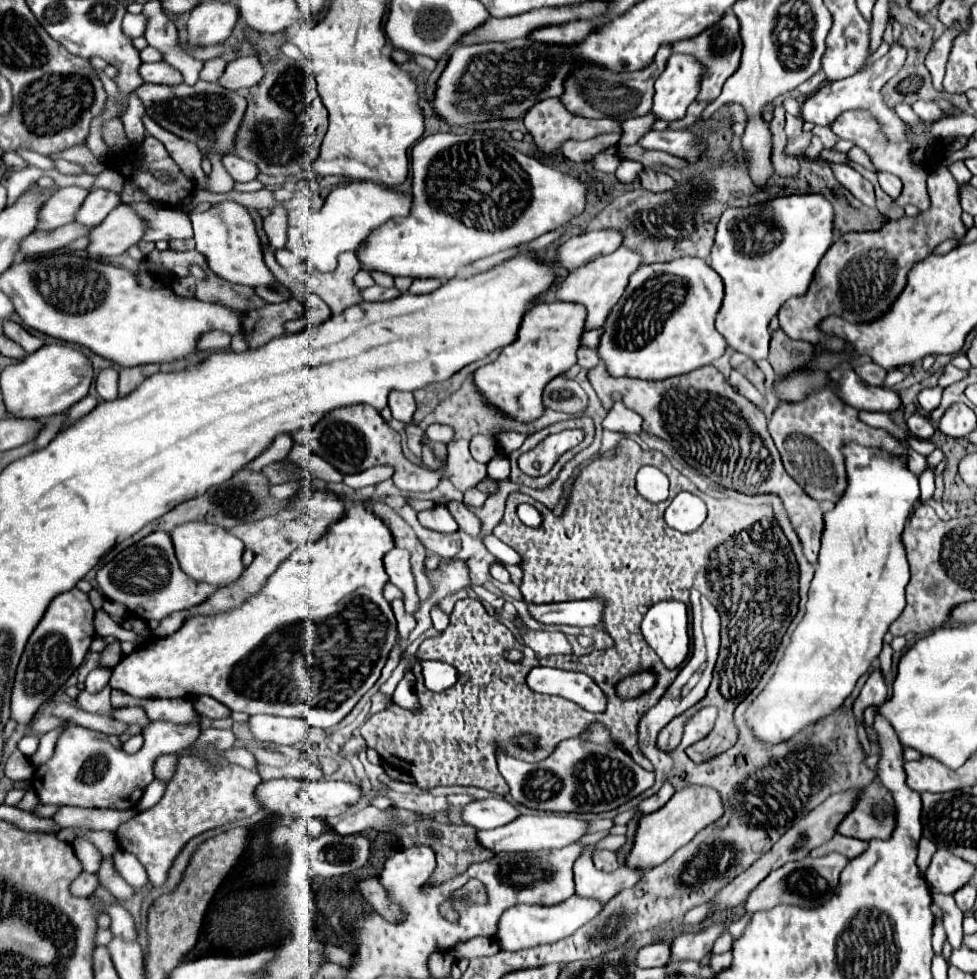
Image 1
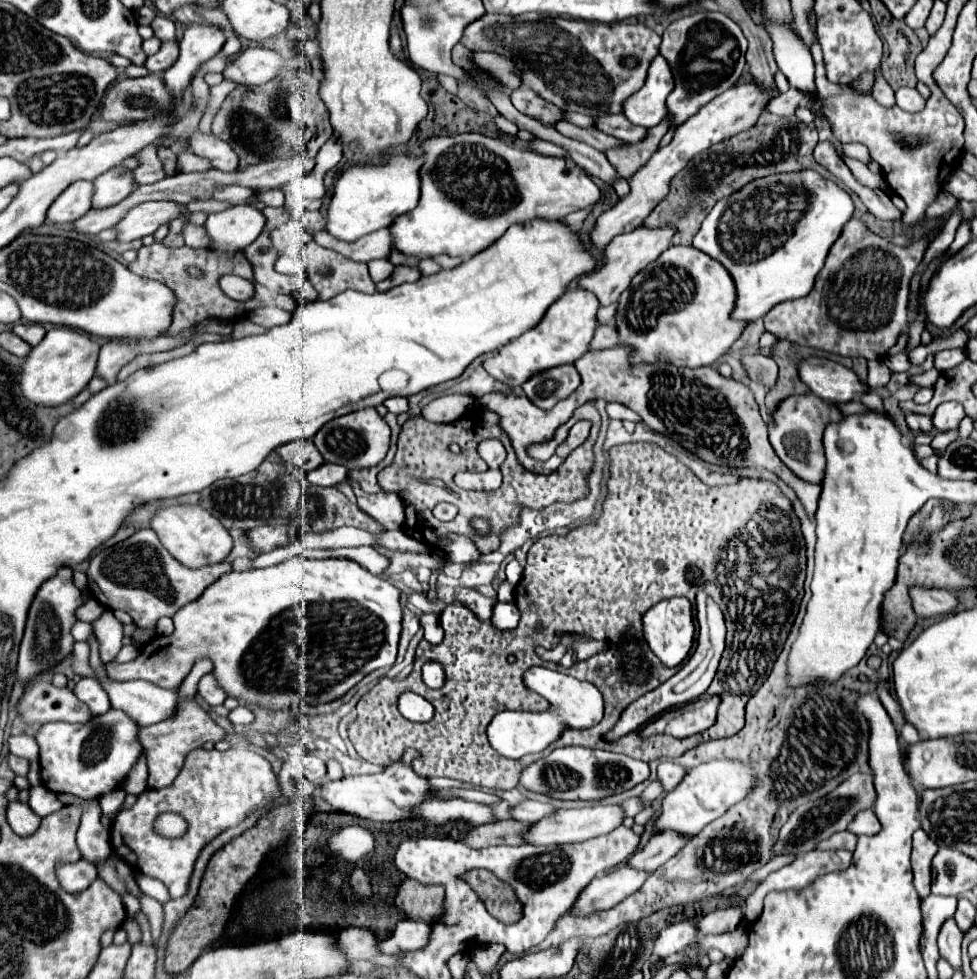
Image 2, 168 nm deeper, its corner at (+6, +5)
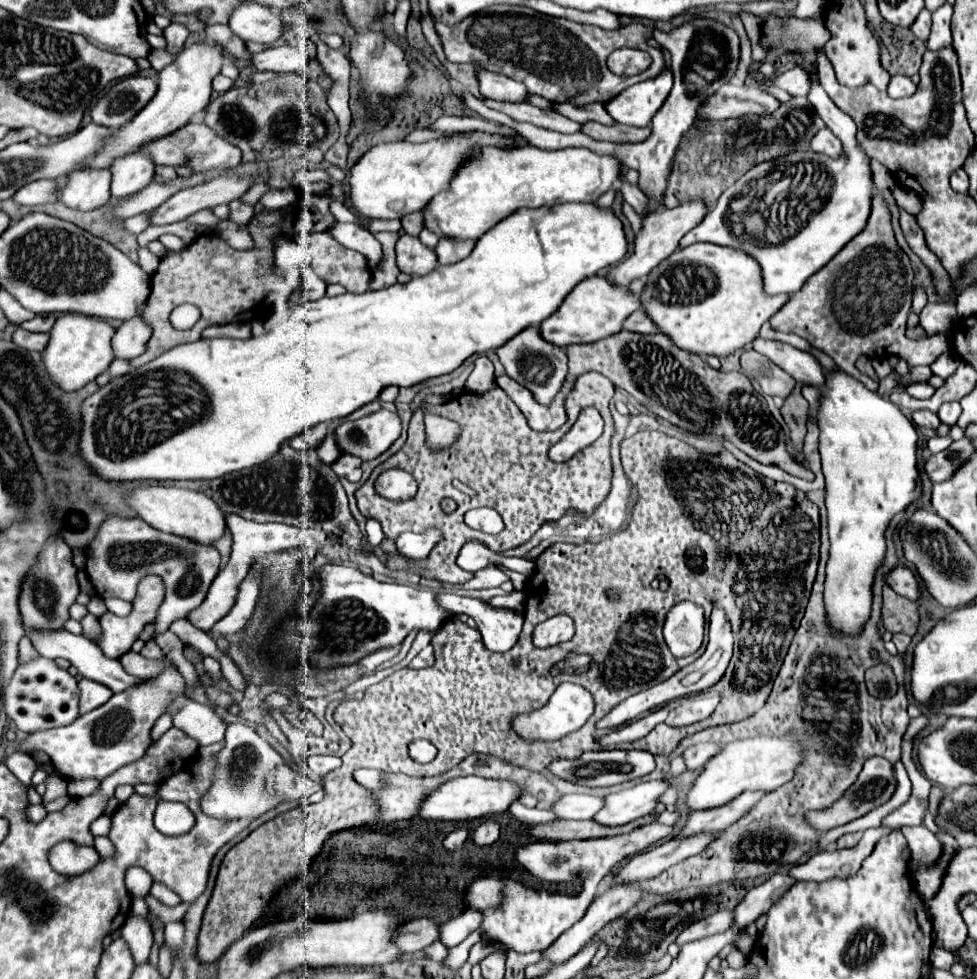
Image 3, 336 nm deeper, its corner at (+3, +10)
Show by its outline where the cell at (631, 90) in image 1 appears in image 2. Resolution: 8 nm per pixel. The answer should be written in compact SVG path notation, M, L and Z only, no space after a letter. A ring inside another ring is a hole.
M526 13L520 17L504 17L504 15L482 15L464 31L460 43L466 49L488 49L504 55L512 55L518 69L522 69L524 85L536 91L546 101L558 105L564 111L576 111L590 117L616 115L622 113L624 101L634 95L640 85L646 81L648 67L652 59L660 53L660 35L652 29L636 23L592 23L578 19L562 19L562 17L544 17L536 13ZM634 57L636 67L626 67L624 61Z

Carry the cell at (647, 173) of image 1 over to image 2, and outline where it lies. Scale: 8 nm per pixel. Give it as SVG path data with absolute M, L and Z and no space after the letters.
M666 115L656 127L648 129L648 137L636 145L626 145L622 149L610 149L608 151L608 161L612 161L612 167L618 171L620 177L630 179L632 173L636 173L640 167L648 163L652 153L658 149L662 137L666 135L668 127L672 123L672 117Z

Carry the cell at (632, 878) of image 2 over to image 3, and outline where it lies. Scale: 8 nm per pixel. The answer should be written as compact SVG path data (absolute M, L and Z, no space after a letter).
M701 832L685 838L669 838L663 844L653 846L651 850L635 854L629 860L625 860L619 874L615 876L615 882L643 882L655 878L673 864L691 858L695 854L701 854L721 834L723 832L711 832L711 834Z

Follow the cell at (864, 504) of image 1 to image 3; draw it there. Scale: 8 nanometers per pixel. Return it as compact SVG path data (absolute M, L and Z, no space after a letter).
M843 370L825 372L825 386L821 388L819 410L819 454L823 474L827 482L827 514L829 514L829 538L831 554L827 562L825 580L825 604L831 626L857 634L869 620L871 612L871 584L877 566L885 556L885 530L889 520L905 510L921 494L921 480L917 470L917 432L911 420L895 408L887 398L867 390L859 380Z

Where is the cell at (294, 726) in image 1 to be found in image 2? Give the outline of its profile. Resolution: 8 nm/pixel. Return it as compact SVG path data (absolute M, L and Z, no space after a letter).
M236 707L234 711L230 711L228 719L232 721L232 725L250 725L254 721L254 713L248 707Z

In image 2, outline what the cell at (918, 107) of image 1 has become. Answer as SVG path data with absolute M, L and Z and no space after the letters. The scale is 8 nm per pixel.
M902 87L896 91L896 105L904 111L916 113L916 111L922 111L926 107L926 99L916 89Z

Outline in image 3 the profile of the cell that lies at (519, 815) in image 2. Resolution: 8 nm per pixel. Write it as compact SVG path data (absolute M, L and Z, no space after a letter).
M569 794L553 804L553 812L561 818L571 820L591 820L605 806L603 796L591 794Z

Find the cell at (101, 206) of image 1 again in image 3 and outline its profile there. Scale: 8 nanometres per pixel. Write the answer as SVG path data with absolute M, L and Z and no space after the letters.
M133 152L115 160L111 164L111 172L113 172L113 182L111 182L113 198L125 198L151 184L155 174L155 164L143 152Z

